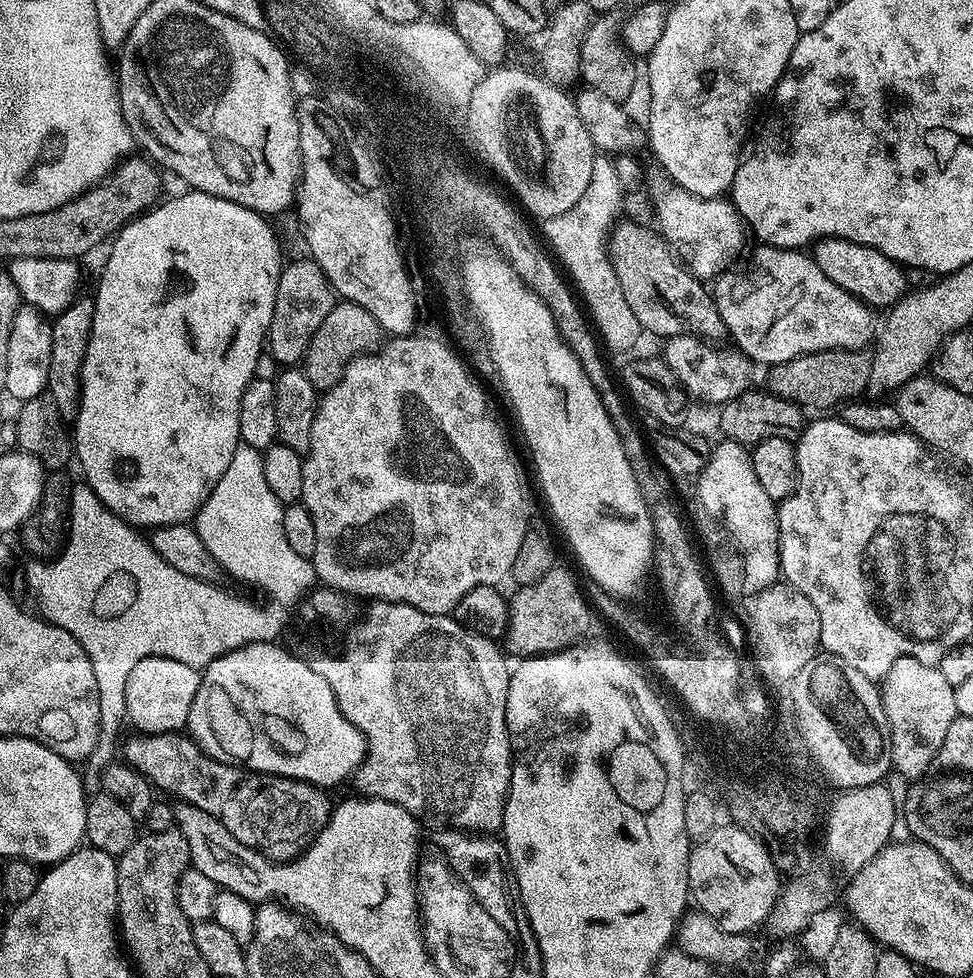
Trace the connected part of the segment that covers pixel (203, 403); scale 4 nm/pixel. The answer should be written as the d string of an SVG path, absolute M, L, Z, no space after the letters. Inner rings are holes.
M184 190L181 196L167 200L125 224L111 241L108 261L100 272L100 281L94 291L94 322L90 326L90 342L86 346L80 371L80 409L74 421L74 456L77 461L80 459L80 468L85 476L83 479L114 515L121 516L127 524L142 530L162 524L189 523L206 498L210 498L222 474L226 474L226 466L230 466L234 450L242 443L238 430L238 410L242 406L246 386L257 375L260 351L263 353L266 348L282 267L280 244L261 213L238 206L226 198L211 196L209 192L195 190Z

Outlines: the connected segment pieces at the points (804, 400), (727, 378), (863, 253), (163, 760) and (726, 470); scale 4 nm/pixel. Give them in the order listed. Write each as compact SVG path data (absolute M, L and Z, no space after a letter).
M835 348L794 358L785 364L771 365L771 391L777 396L812 408L832 408L865 395L870 388L872 352L855 348Z
M669 336L663 341L662 359L668 369L676 375L676 381L685 393L704 404L723 406L744 392L749 391L751 361L743 352L724 348L716 350L711 343L703 342L696 336Z
M828 236L811 249L810 255L818 270L822 270L822 274L826 274L826 278L830 278L834 286L842 286L842 290L856 296L873 310L890 309L909 291L910 281L905 269L870 246Z
M177 732L154 733L152 735L133 734L122 744L122 760L142 774L151 782L153 789L165 792L165 797L198 806L198 810L206 810L210 818L218 818L238 842L250 846L254 851L267 856L269 860L283 862L295 859L308 847L316 833L321 832L328 824L328 816L334 807L328 801L329 793L304 780L291 780L288 776L271 776L265 772L254 772L232 762L215 760L200 749L199 744L187 734Z
M724 440L720 445L717 443L695 484L700 491L701 509L705 513L716 512L719 520L724 520L736 536L744 536L744 556L748 556L748 588L757 588L761 592L777 583L781 575L776 521L778 504L770 498L770 494L766 494L766 490L762 490L754 475L749 449L733 440Z

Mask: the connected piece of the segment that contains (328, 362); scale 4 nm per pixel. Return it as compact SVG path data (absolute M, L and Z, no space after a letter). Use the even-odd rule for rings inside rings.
M341 299L332 307L330 314L326 314L326 322L318 326L302 361L302 370L317 390L330 389L339 382L356 356L367 356L368 353L377 351L385 336L384 329L380 327L374 314L370 314L370 310L362 310L362 306Z

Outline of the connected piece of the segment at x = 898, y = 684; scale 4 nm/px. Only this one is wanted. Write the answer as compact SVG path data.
M902 658L882 681L884 709L892 735L892 766L909 782L919 781L928 775L936 755L946 742L946 730L956 720L954 688L942 678L935 664Z

